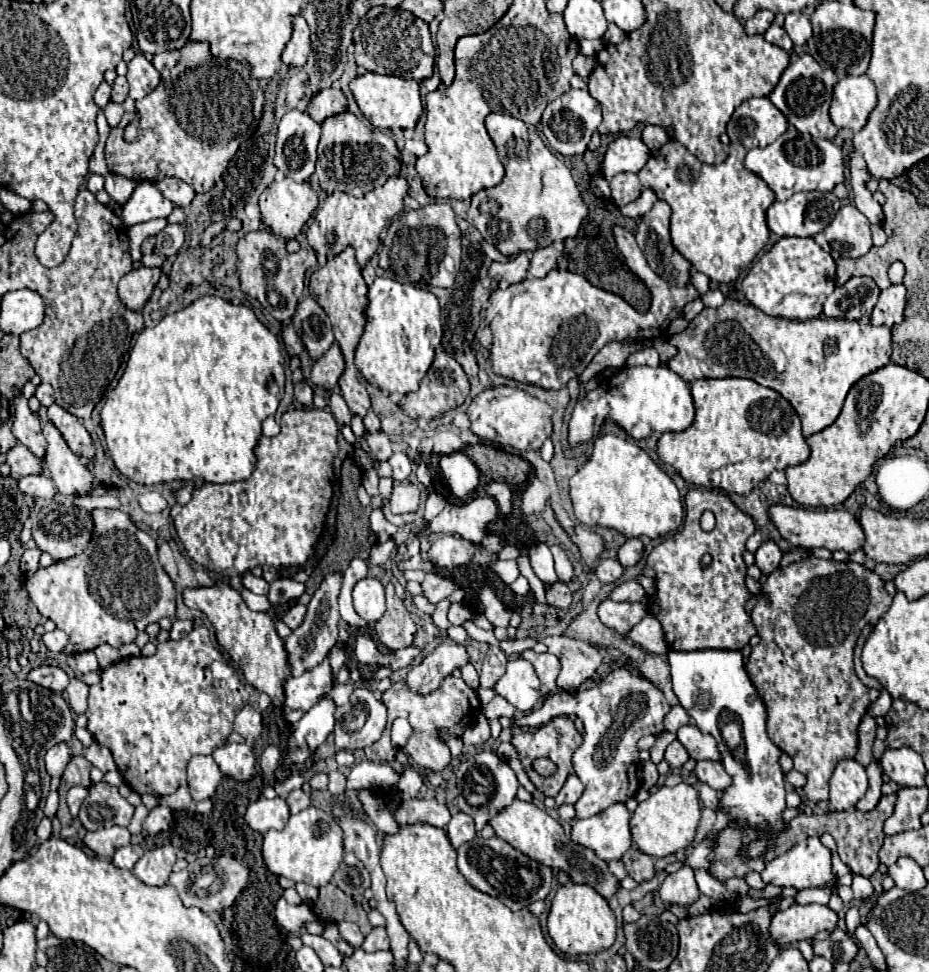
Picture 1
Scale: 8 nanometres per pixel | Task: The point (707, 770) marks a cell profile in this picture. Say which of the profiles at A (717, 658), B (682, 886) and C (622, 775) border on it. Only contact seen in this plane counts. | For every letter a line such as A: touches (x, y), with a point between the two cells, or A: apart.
A: touches (727, 773)
B: apart
C: apart

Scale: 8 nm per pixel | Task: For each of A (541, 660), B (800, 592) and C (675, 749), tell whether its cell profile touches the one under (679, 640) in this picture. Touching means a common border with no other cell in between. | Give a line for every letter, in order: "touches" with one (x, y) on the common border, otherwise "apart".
A: apart
B: touches (753, 624)
C: apart

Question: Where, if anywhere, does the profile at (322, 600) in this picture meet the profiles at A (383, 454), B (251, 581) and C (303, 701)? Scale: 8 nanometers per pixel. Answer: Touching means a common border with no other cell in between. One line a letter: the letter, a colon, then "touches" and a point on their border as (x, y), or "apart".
A: apart
B: apart
C: touches (308, 669)

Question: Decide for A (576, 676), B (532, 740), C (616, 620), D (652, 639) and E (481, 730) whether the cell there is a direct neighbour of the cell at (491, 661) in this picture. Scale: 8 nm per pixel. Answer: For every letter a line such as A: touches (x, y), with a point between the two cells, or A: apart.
A: apart
B: apart
C: apart
D: apart
E: apart

